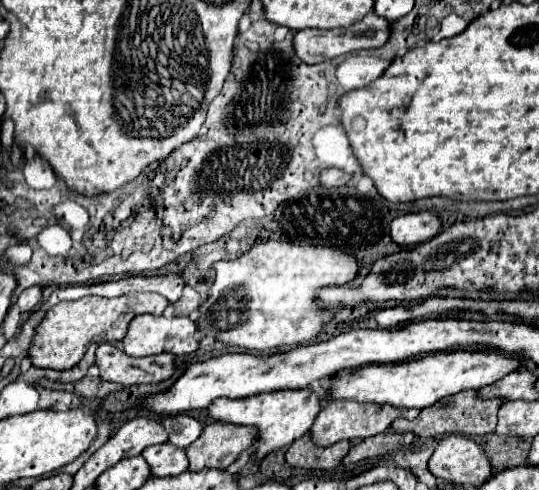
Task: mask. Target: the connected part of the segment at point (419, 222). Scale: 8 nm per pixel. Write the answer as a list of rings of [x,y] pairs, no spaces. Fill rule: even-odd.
[[[414,212],[398,216],[390,222],[390,236],[398,246],[418,246],[432,240],[440,232],[440,218],[432,212]]]

